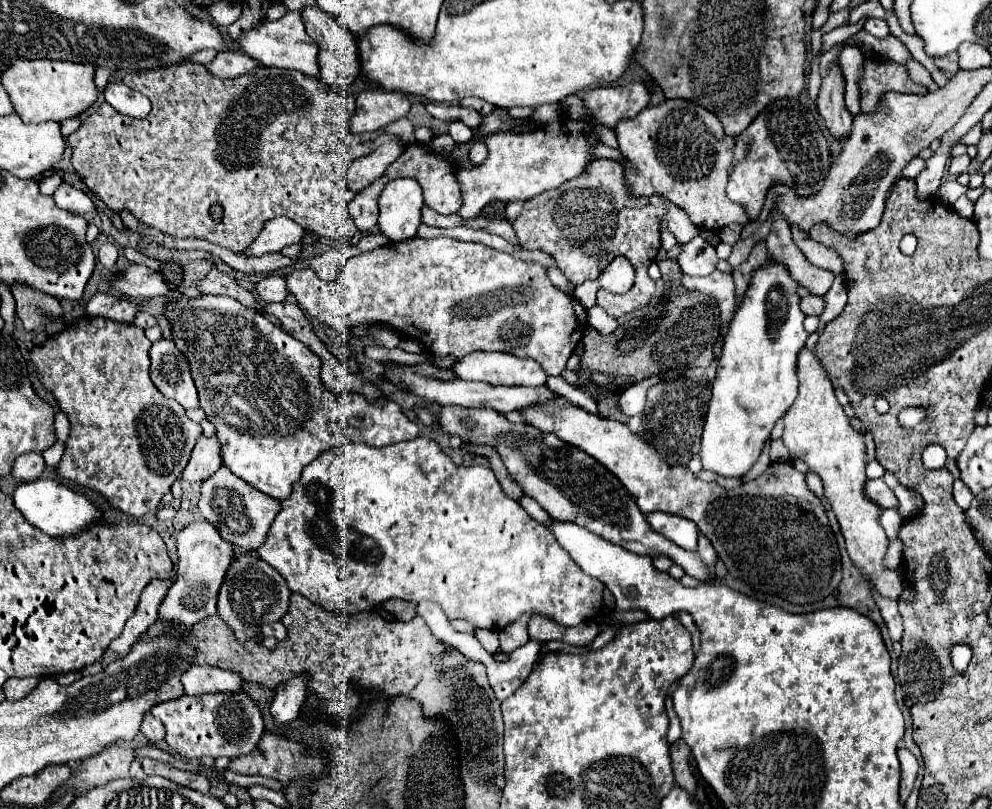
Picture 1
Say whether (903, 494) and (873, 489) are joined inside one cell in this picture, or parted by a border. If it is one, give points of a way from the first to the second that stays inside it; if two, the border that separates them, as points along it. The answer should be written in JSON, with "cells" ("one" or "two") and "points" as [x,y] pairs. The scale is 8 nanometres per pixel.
{"cells":"two","points":[[882,478],[884,479],[884,482],[888,485],[888,488],[890,488],[890,490],[896,495],[896,509]]}

